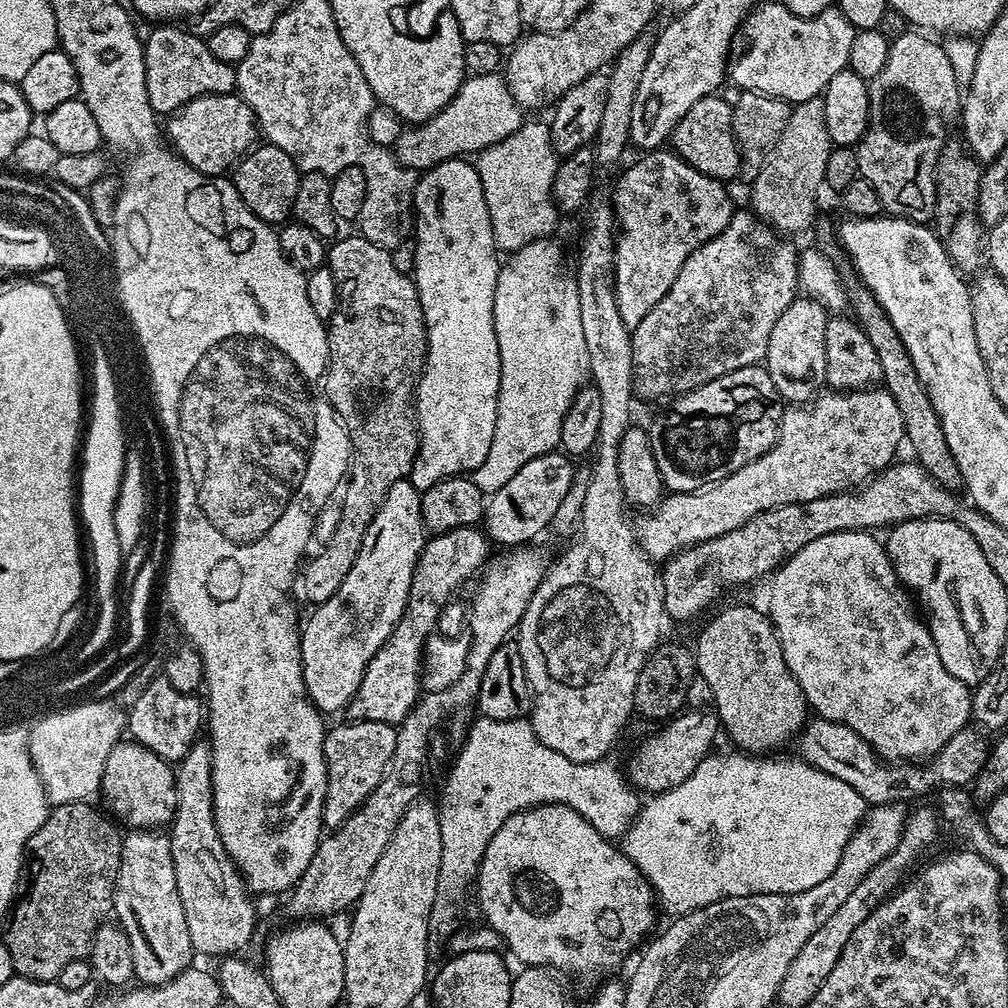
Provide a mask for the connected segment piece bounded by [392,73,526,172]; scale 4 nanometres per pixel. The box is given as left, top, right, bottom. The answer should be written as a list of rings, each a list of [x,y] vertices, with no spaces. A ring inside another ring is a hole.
[[[501,73],[471,76],[438,114],[426,123],[403,129],[392,145],[392,151],[400,165],[425,172],[444,161],[478,154],[490,145],[496,145],[520,129],[525,119],[525,111]]]

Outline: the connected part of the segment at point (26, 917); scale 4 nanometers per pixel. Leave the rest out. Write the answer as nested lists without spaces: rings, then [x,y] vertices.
[[[83,800],[55,805],[40,829],[28,839],[26,872],[32,875],[32,881],[28,884],[28,893],[15,901],[6,921],[8,933],[2,936],[10,950],[13,973],[26,980],[56,982],[68,963],[89,959],[95,932],[113,915],[116,879],[124,845],[122,832],[90,805]]]

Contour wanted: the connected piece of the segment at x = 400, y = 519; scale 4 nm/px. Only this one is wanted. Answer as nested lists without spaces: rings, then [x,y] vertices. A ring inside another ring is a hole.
[[[411,479],[395,480],[386,490],[386,498],[382,498],[362,538],[362,546],[358,550],[358,558],[354,558],[354,566],[350,566],[350,574],[346,574],[342,586],[338,586],[338,590],[334,590],[326,602],[311,609],[308,621],[305,624],[303,621],[300,628],[302,678],[306,682],[306,694],[321,714],[343,713],[347,709],[350,698],[354,698],[362,682],[362,674],[366,674],[370,658],[374,658],[374,654],[392,636],[394,626],[406,610],[410,582],[425,543],[426,529],[420,509],[420,491],[412,485]]]

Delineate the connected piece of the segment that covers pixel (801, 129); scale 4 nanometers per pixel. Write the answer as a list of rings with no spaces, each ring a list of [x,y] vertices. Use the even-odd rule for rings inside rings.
[[[823,99],[807,100],[795,105],[775,150],[769,154],[756,175],[751,177],[750,206],[755,215],[781,234],[804,232],[807,228],[809,231],[818,216],[816,195],[820,188],[825,187],[826,158],[830,158],[833,147],[830,134],[826,130]]]

